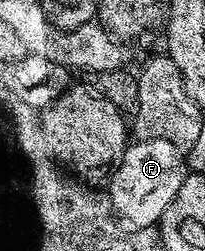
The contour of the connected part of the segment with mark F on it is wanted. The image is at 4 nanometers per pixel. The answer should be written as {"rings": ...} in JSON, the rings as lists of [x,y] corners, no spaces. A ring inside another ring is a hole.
{"rings":[[[141,139],[136,142],[128,144],[123,161],[127,165],[127,184],[123,187],[123,193],[120,195],[118,192],[121,187],[120,183],[110,178],[108,180],[110,195],[107,203],[113,209],[119,204],[129,222],[139,225],[140,228],[149,229],[157,225],[163,217],[163,211],[175,198],[187,171],[183,166],[182,152],[171,141]]]}

